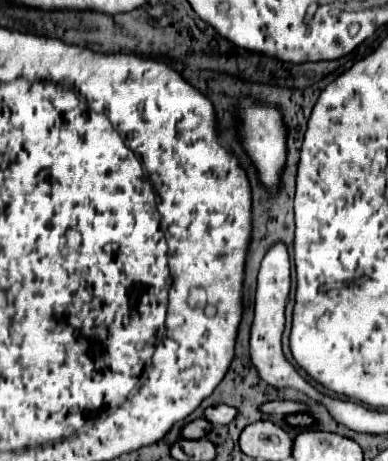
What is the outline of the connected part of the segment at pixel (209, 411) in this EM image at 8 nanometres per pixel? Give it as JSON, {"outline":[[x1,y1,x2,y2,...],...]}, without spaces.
{"outline":[[226,404,206,408,206,420,212,424,230,424,236,416,238,416,238,410]]}

